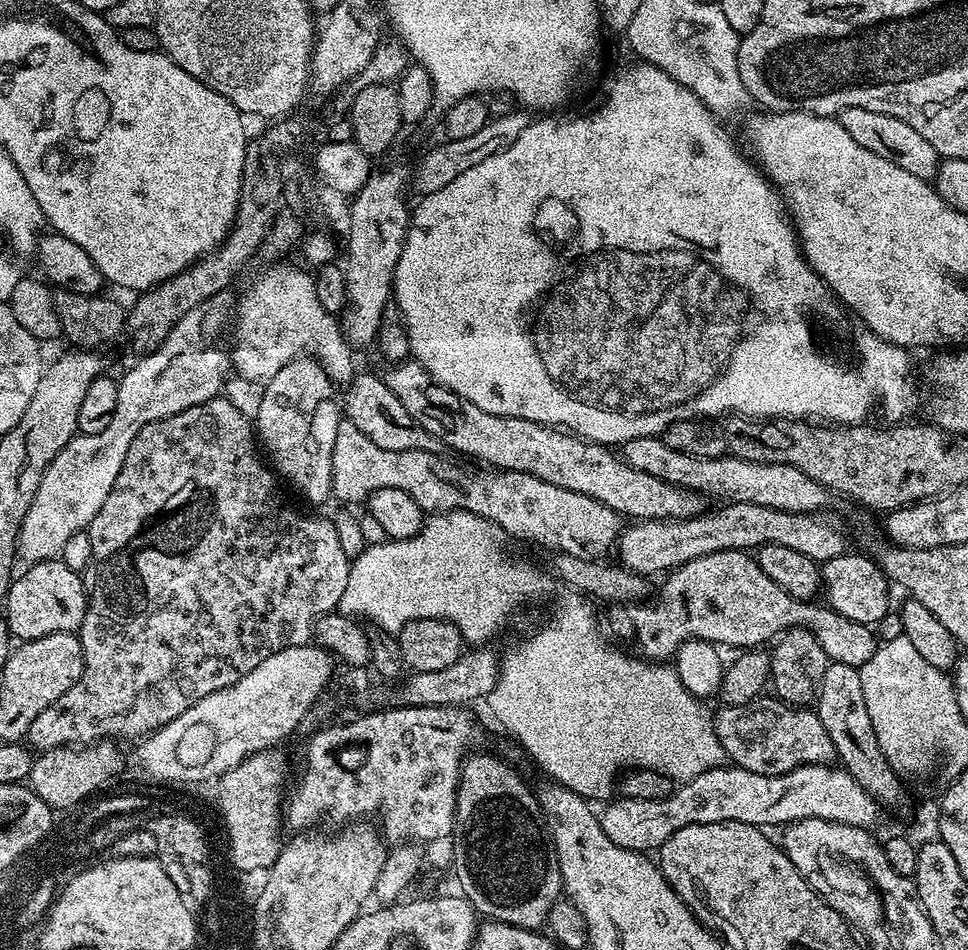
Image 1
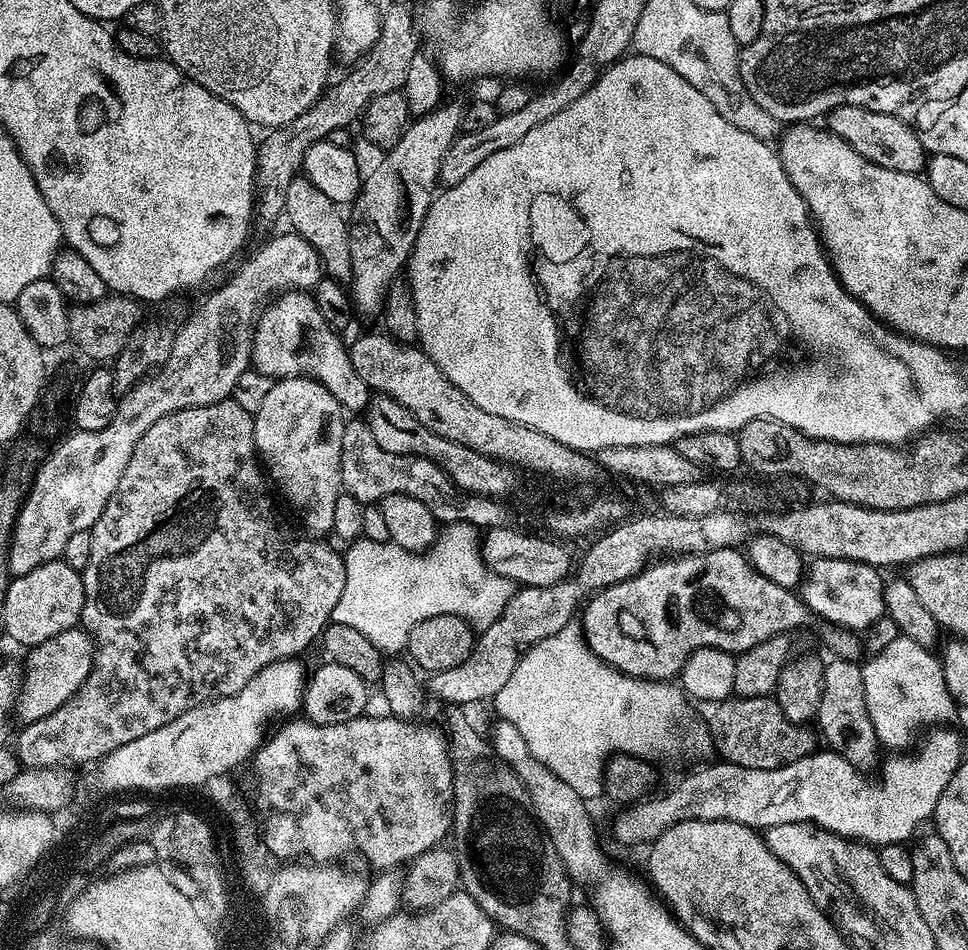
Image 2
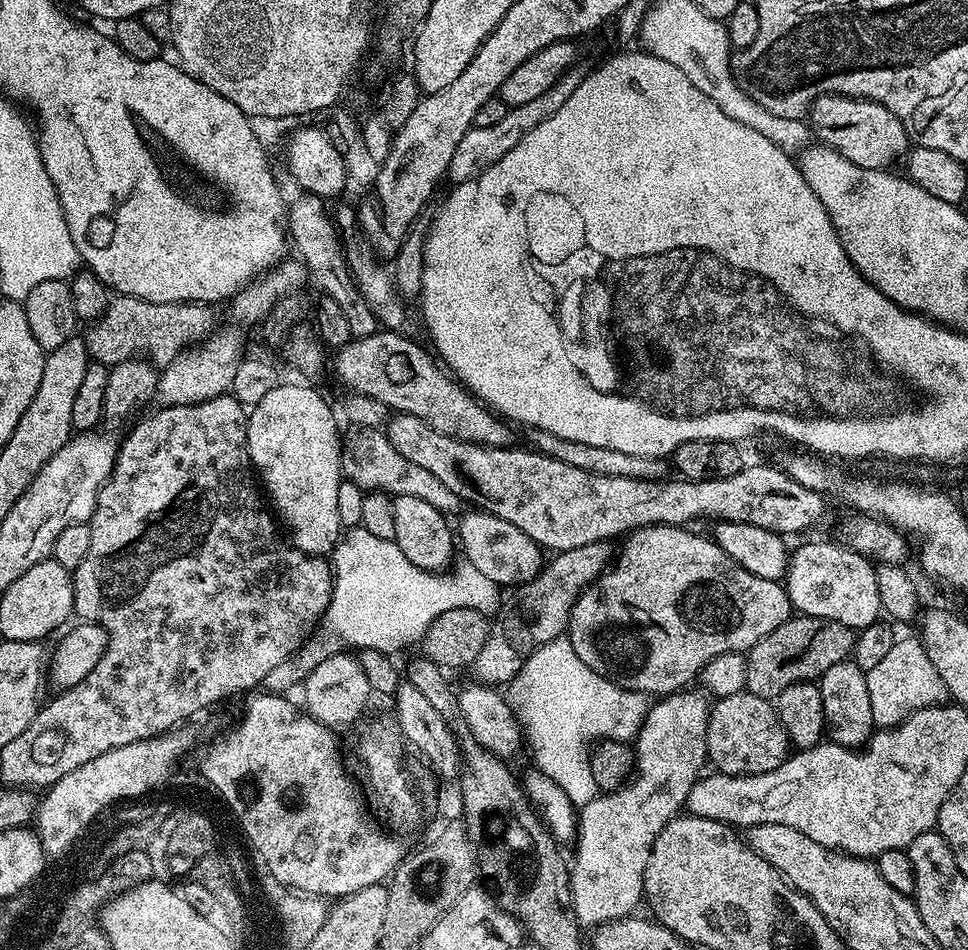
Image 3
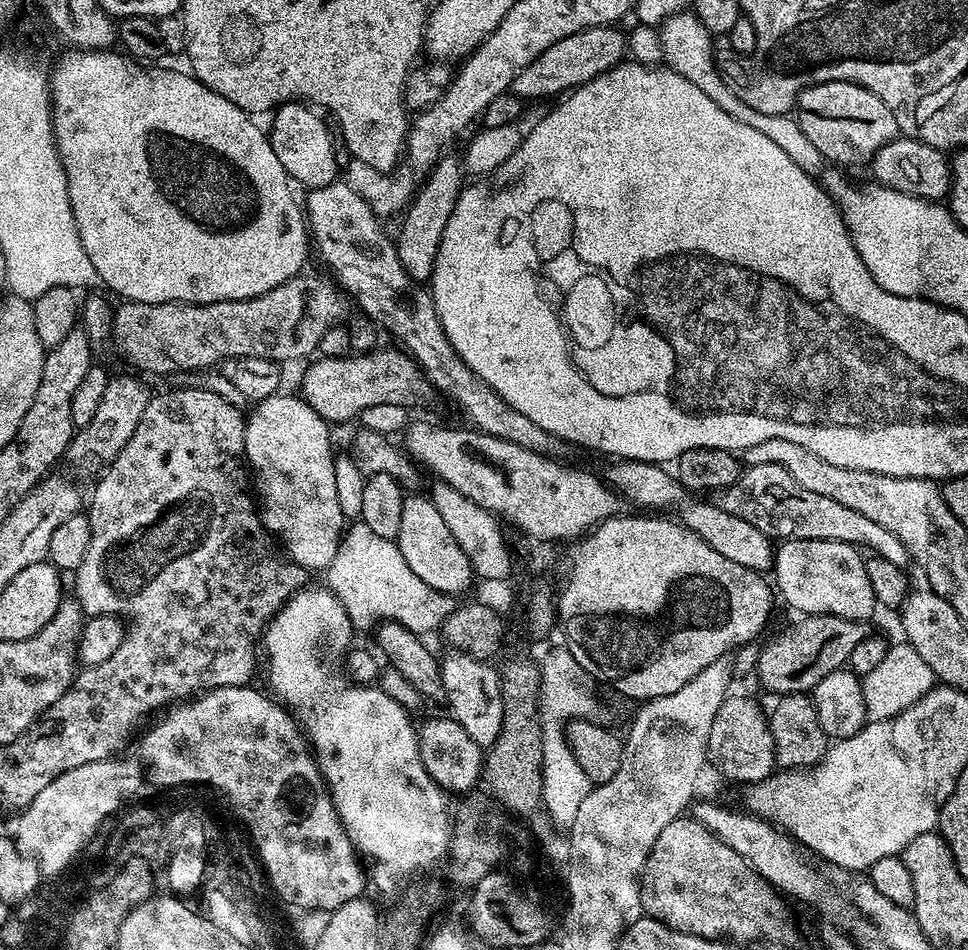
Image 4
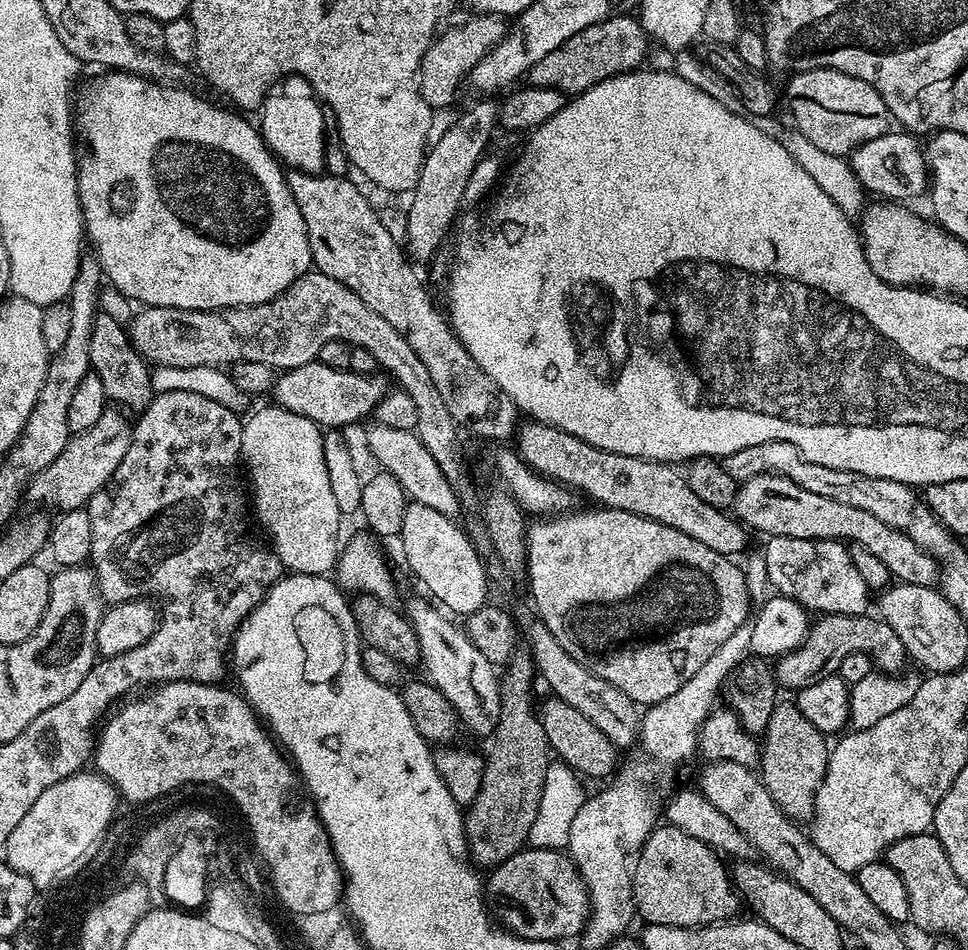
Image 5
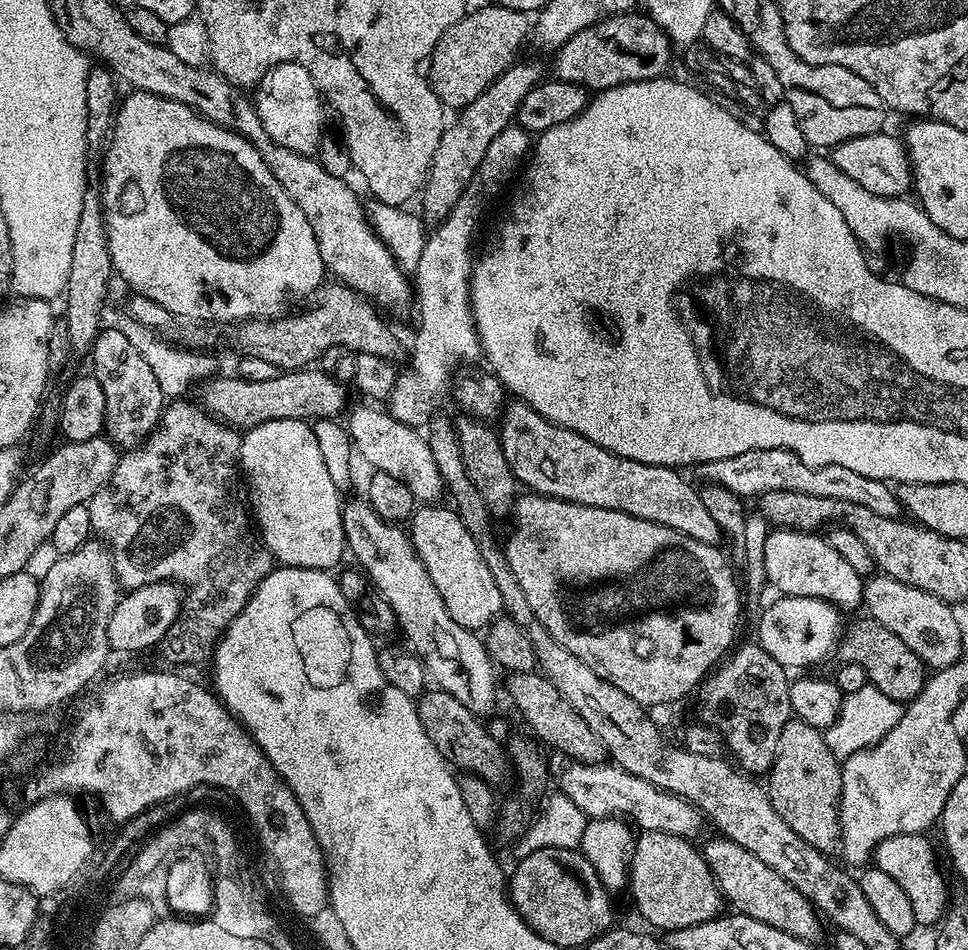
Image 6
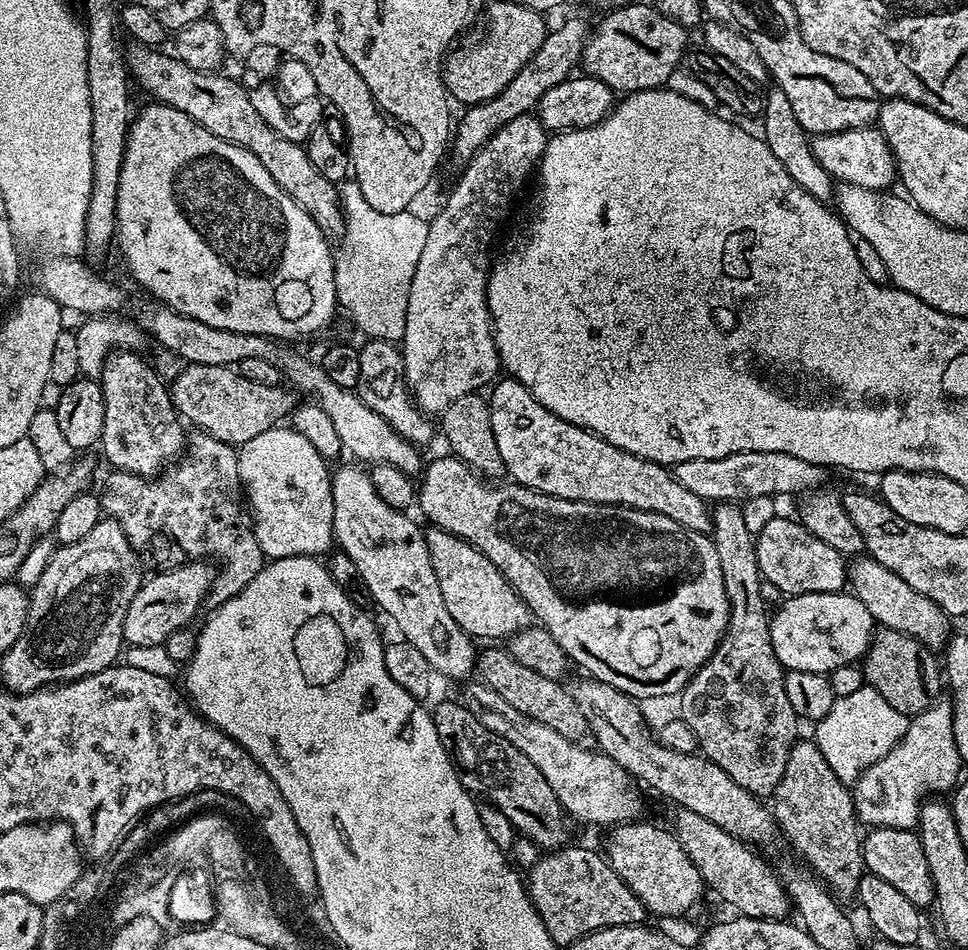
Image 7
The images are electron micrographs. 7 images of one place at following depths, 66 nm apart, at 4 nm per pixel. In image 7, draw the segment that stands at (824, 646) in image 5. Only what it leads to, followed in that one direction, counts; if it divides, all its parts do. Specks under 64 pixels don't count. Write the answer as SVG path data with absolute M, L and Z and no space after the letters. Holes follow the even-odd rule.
M877 627L871 647L862 657L862 667L867 687L878 690L894 710L903 716L914 717L932 707L941 695L942 668L934 657L933 649L898 630ZM940 692L940 693L939 693Z

